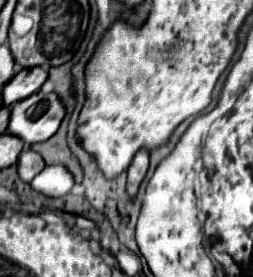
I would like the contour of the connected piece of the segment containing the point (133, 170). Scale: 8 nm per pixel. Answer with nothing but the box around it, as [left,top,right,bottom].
[126,149,148,199]

